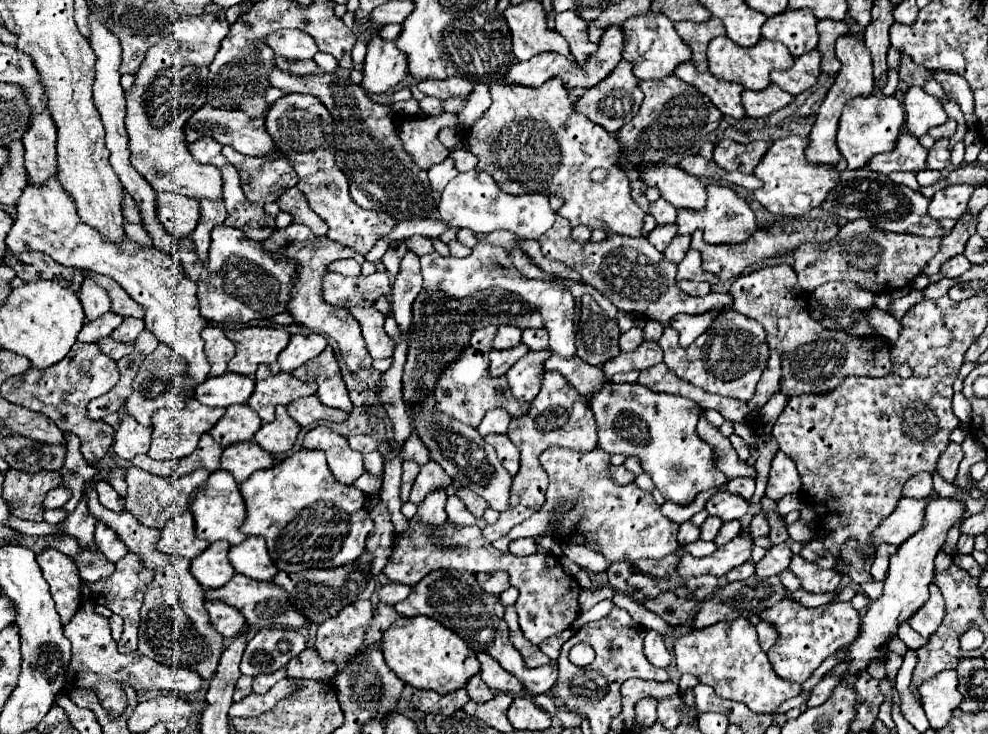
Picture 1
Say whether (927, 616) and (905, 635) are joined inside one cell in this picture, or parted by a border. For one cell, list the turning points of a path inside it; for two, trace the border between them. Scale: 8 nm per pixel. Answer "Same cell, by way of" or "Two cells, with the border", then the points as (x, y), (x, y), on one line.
Two cells, with the border (908, 622), (910, 624), (910, 627), (912, 627), (912, 629), (916, 631), (916, 633), (919, 633), (922, 637), (929, 639)

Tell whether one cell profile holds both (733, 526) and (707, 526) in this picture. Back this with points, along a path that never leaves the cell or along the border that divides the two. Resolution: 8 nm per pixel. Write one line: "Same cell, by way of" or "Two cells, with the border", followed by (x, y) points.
Two cells, with the border (713, 541), (714, 537), (716, 537), (716, 535), (718, 534), (720, 527), (723, 525), (723, 522)

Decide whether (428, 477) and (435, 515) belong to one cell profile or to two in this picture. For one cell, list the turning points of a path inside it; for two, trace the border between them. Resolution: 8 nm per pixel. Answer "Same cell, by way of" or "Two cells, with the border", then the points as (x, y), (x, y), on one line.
Two cells, with the border (418, 506), (420, 506), (424, 502), (424, 499), (427, 499), (427, 496), (429, 494), (432, 494), (434, 491), (444, 490)

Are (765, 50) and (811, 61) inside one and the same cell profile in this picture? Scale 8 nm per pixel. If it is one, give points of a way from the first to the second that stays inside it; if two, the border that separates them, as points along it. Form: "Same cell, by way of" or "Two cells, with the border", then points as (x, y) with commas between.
Two cells, with the border (771, 84), (770, 75), (772, 74), (772, 71), (787, 71), (788, 69), (790, 69), (790, 67), (794, 66), (795, 58)

